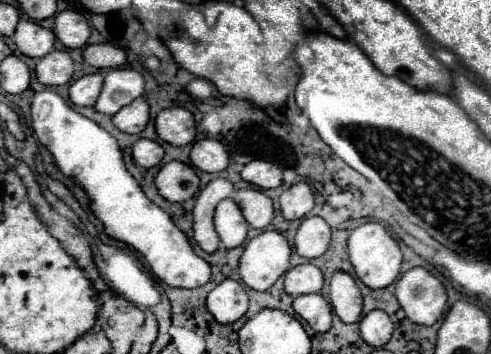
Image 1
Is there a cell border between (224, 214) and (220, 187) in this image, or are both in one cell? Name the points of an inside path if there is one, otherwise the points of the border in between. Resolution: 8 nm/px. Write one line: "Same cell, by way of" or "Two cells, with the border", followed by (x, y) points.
Two cells, with the border (220, 245), (220, 239), (217, 235), (217, 231), (215, 231), (214, 226), (214, 212), (217, 208), (217, 205), (223, 199), (230, 198)

